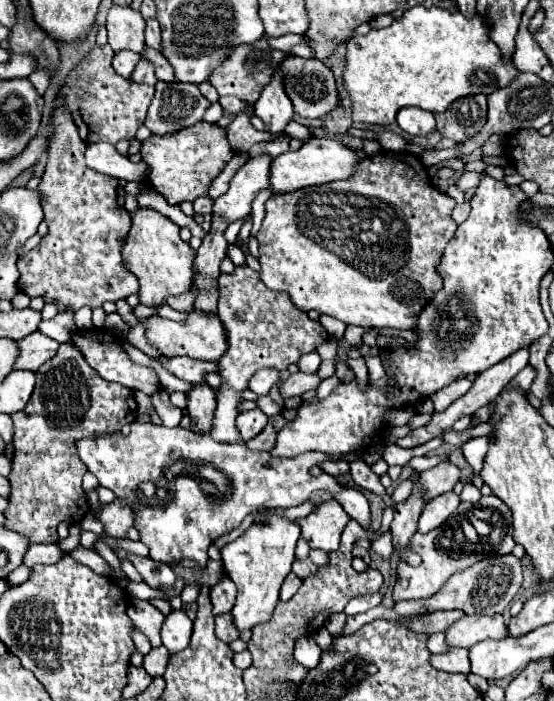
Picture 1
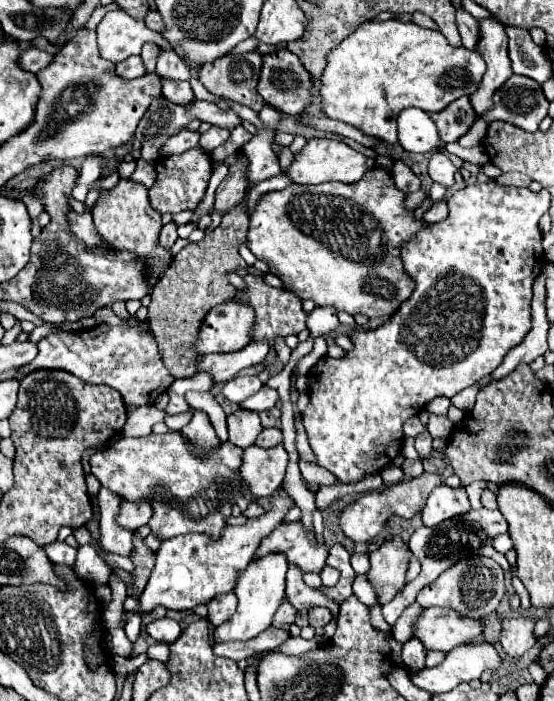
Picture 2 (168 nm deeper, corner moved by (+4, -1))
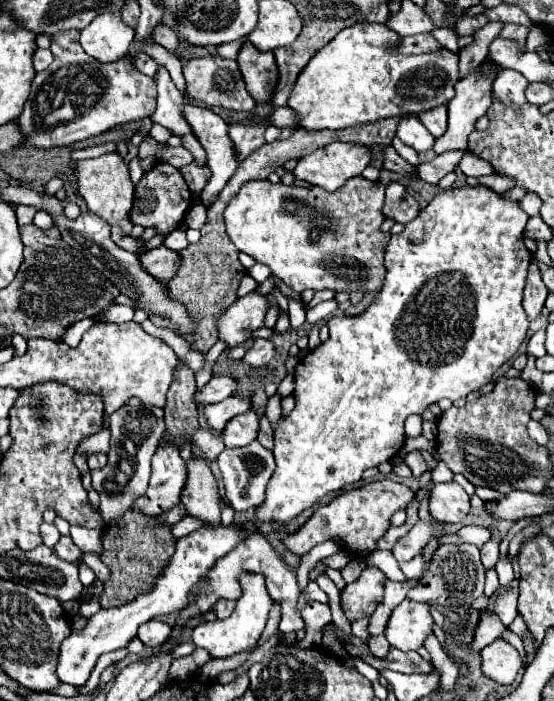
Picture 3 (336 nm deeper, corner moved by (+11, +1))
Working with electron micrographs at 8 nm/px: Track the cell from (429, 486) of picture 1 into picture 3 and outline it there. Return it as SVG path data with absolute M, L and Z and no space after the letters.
M392 479L366 483L366 485L358 487L358 489L350 489L346 493L334 497L326 505L320 505L312 513L312 517L296 533L284 537L282 543L294 555L306 555L314 545L318 545L322 541L328 541L328 539L344 541L344 549L352 557L356 557L358 553L376 551L376 543L390 529L390 517L398 509L408 507L412 497L414 497L414 493L404 483L398 483L398 481L392 481Z

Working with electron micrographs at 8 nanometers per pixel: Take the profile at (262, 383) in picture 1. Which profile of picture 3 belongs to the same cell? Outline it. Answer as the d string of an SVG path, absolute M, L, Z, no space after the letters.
M212 377L202 389L198 389L194 393L194 403L196 403L196 407L220 403L234 393L236 385L238 385L238 381L232 377Z

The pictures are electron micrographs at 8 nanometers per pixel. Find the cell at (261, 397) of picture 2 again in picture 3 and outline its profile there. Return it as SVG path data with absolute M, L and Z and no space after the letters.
M228 397L228 399L220 401L220 403L206 405L206 407L204 407L204 419L206 419L206 423L208 423L208 427L210 427L212 431L222 431L224 425L226 425L232 417L236 417L236 415L248 411L248 409L252 409L252 401L250 401L250 399Z

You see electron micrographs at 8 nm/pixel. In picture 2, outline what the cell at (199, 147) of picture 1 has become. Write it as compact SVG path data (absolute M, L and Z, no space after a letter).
M199 145L181 153L181 155L161 157L157 161L155 169L157 169L157 181L149 189L149 199L151 199L151 205L159 213L179 213L179 211L185 211L185 209L195 209L199 205L199 201L205 197L209 177L213 173L211 157Z

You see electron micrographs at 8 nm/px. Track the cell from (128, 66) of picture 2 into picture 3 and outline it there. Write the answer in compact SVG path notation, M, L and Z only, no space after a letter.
M138 53L136 59L134 59L134 65L140 73L144 73L148 77L154 77L156 71L158 71L158 63L148 53Z

